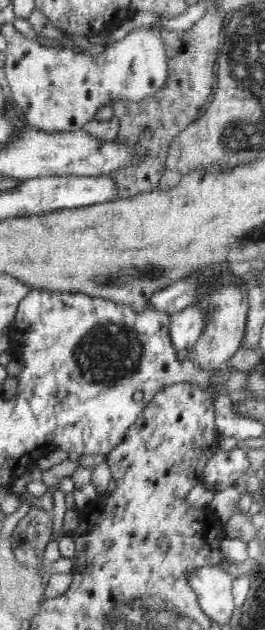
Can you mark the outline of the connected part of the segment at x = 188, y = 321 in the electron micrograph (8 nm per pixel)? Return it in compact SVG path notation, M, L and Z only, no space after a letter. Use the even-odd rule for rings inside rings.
M190 305L184 310L170 314L170 319L171 342L174 343L176 350L189 352L206 327L205 310L197 305Z

